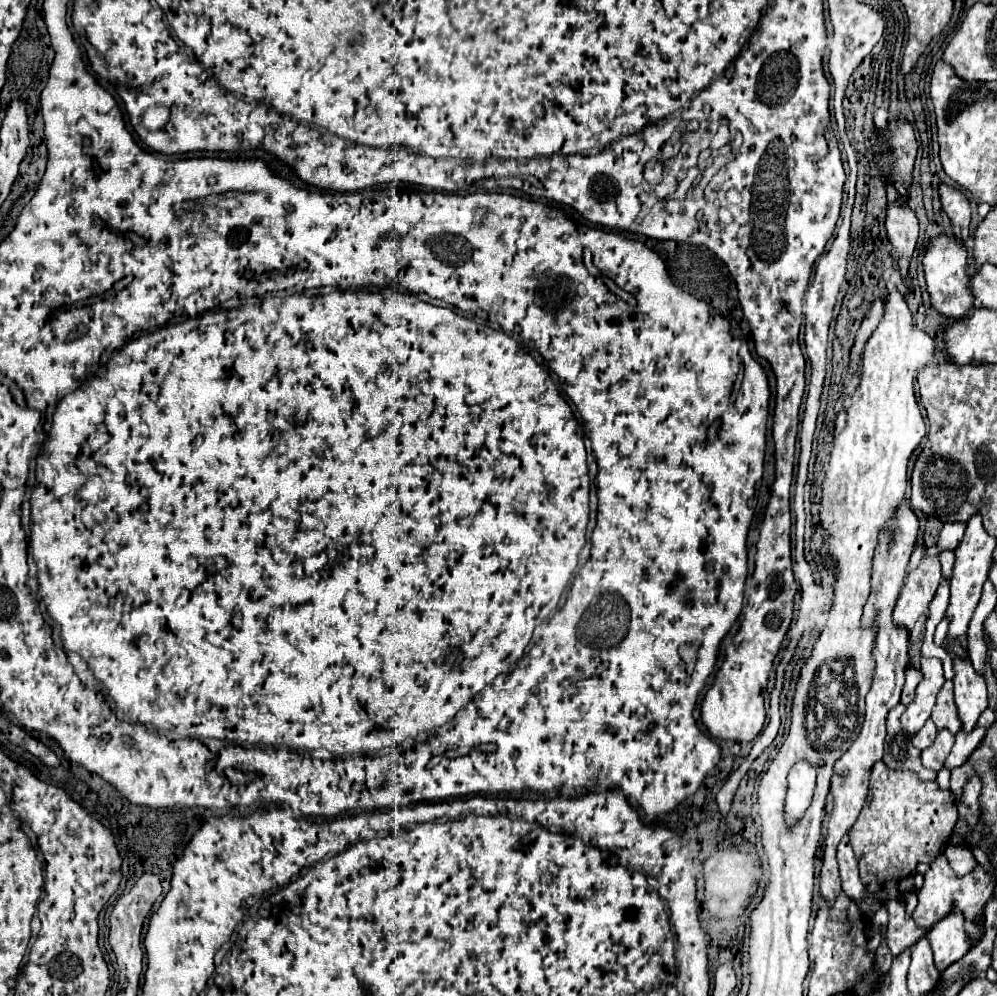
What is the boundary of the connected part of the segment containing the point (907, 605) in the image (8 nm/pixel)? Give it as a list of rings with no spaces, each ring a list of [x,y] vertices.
[[[923,554],[919,566],[909,572],[905,586],[901,588],[901,596],[893,610],[893,620],[899,626],[907,626],[907,630],[913,630],[913,624],[923,614],[927,604],[933,600],[939,582],[941,582],[939,556]]]

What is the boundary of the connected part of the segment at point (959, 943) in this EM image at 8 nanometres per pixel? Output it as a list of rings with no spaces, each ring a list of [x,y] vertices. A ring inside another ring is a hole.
[[[953,910],[949,918],[937,922],[931,932],[925,934],[935,956],[935,966],[939,972],[943,972],[953,962],[961,960],[969,952],[969,936],[963,928],[963,918]]]

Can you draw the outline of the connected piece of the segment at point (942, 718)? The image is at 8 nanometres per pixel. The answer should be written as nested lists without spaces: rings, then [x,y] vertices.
[[[945,680],[943,688],[939,690],[937,704],[933,708],[931,720],[935,722],[935,726],[939,730],[947,728],[951,734],[957,734],[959,730],[963,730],[963,724],[961,724],[959,712],[957,712],[957,706],[953,702],[953,682],[951,680]]]

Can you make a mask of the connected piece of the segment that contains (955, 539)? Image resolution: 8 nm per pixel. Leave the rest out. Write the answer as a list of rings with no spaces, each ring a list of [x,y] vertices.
[[[947,522],[937,540],[939,550],[953,550],[961,542],[965,526],[967,526],[965,522]]]

